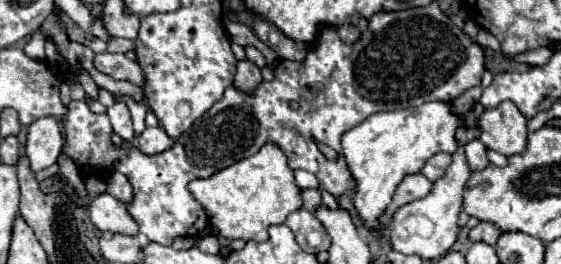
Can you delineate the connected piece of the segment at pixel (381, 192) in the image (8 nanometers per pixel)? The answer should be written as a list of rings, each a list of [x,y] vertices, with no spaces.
[[[427,102],[417,108],[377,112],[357,128],[343,134],[341,144],[351,176],[355,178],[353,204],[363,228],[371,234],[385,230],[379,218],[385,214],[401,180],[409,174],[421,172],[425,162],[437,152],[453,154],[457,150],[455,130],[463,124],[461,116],[451,114],[451,104]]]

